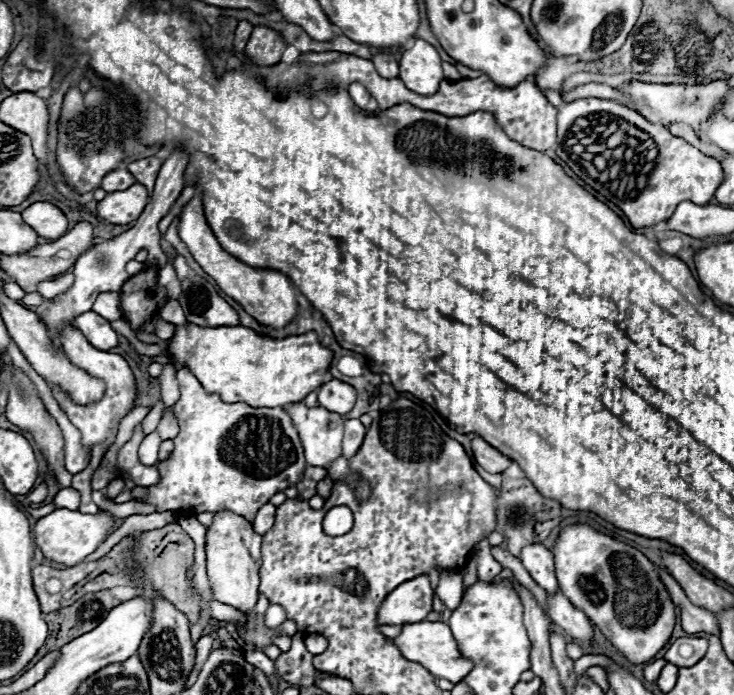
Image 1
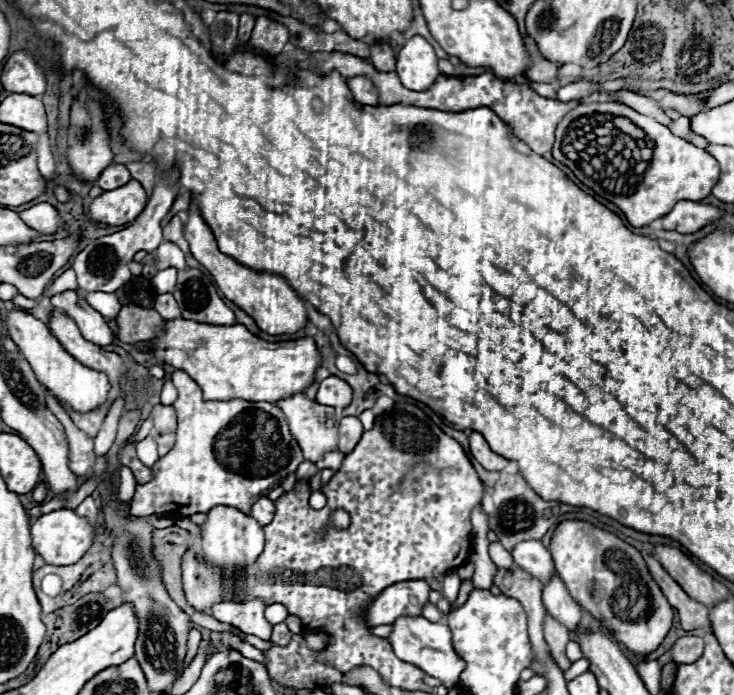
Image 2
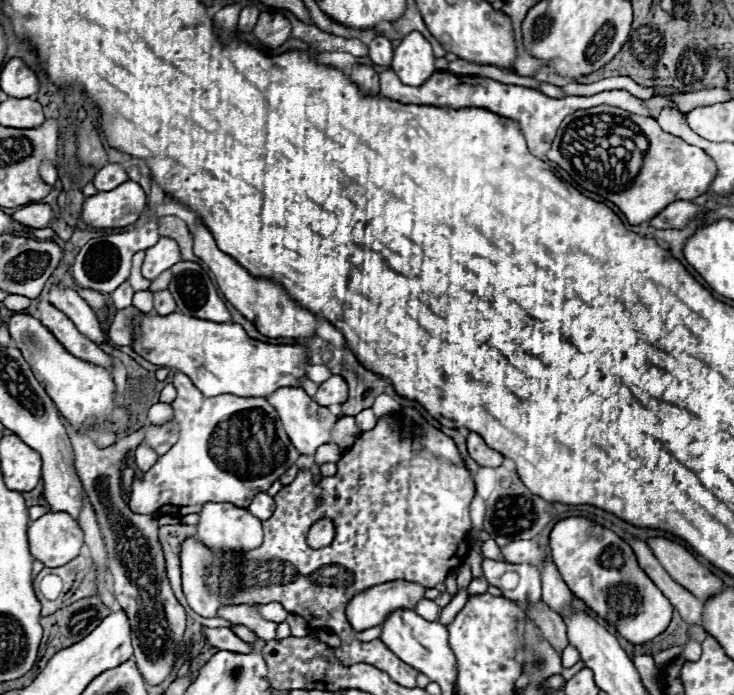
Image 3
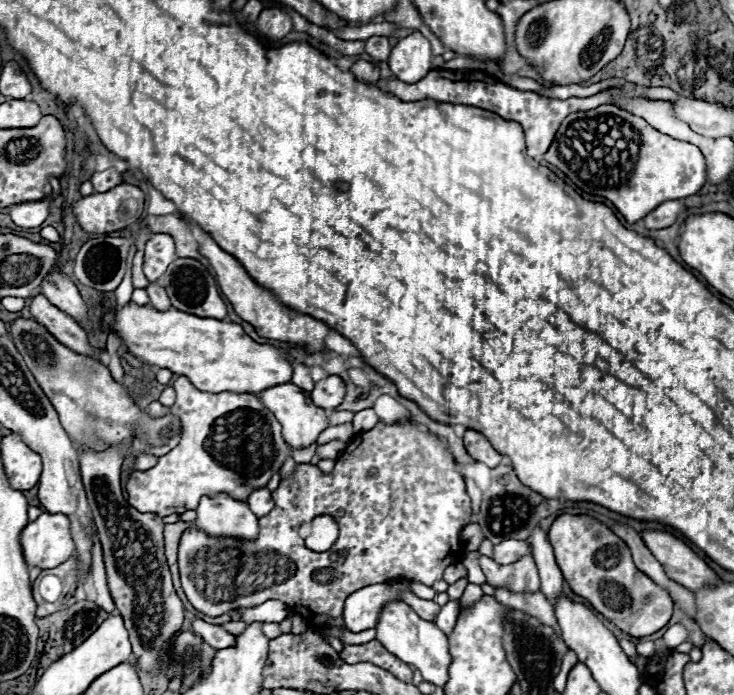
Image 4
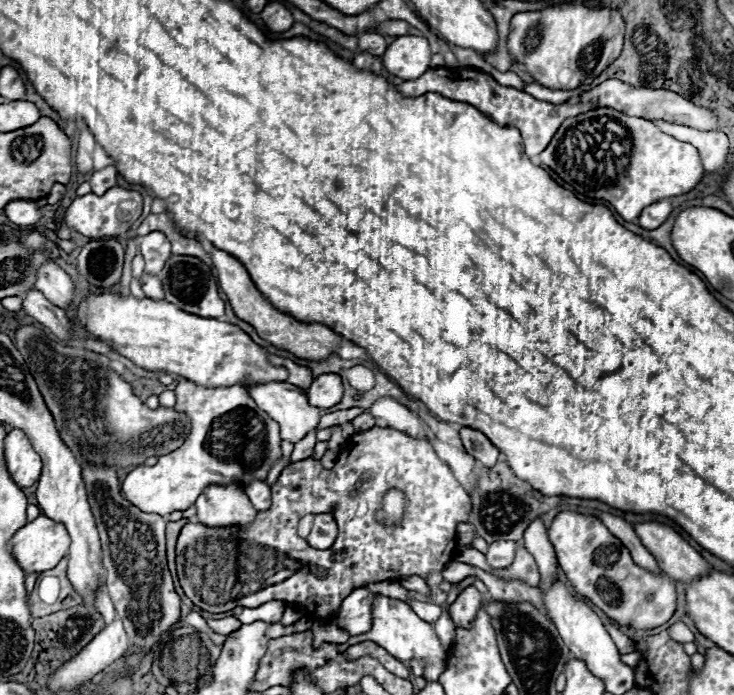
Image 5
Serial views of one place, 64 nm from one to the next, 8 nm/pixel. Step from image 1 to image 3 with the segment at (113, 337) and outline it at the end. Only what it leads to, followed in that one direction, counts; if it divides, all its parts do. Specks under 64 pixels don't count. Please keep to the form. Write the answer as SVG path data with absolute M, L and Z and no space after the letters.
M54 284L48 292L48 300L52 306L62 310L86 338L90 338L96 344L104 344L108 340L104 330L100 328L96 312L78 296L76 290L58 288L58 284Z

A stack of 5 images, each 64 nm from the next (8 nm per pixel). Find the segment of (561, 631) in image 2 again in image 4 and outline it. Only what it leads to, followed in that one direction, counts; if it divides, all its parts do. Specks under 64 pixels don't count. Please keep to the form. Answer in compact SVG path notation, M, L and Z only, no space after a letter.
M496 588L494 598L514 610L522 610L522 612L538 618L544 626L550 626L558 634L558 638L562 636L558 620L554 616L554 606L542 596L542 592L538 592L538 594L512 594L504 588Z

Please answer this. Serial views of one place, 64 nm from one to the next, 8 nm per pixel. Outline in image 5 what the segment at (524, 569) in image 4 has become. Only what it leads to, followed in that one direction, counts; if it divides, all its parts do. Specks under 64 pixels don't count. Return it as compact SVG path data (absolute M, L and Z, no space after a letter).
M520 544L520 550L516 555L516 560L508 566L508 570L494 570L494 568L482 568L488 574L494 574L498 578L510 578L510 580L520 580L528 586L538 586L540 574L538 574L538 566L534 562L534 558L524 550L524 546Z

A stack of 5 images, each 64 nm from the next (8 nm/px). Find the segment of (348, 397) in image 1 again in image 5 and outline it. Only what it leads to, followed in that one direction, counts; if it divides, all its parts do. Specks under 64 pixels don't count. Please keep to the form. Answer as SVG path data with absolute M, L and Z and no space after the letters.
M322 374L308 388L308 402L318 408L332 408L342 400L344 388L338 374Z

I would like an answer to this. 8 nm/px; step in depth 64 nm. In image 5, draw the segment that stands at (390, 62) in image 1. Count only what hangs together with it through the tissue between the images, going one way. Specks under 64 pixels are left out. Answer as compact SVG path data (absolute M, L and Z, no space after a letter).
M368 32L368 34L360 36L360 40L358 40L358 48L360 48L362 52L370 52L370 54L374 54L374 56L382 56L382 54L386 52L388 44L386 44L384 36L374 34L374 32Z

